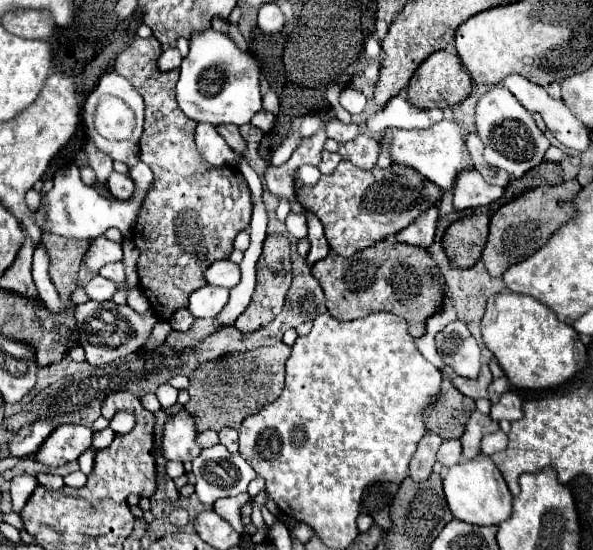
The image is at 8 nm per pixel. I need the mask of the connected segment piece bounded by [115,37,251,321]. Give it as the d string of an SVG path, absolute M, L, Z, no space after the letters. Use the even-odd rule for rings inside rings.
M135 37L133 43L121 51L115 59L115 71L129 79L129 83L141 93L145 99L145 127L141 135L141 161L147 163L155 173L155 183L151 191L147 193L147 203L143 203L143 221L139 213L139 223L135 225L133 243L139 249L139 285L143 293L147 295L155 315L159 321L171 321L173 313L179 307L189 305L189 295L203 287L205 281L205 269L219 261L227 259L233 251L233 239L239 231L249 227L251 219L251 197L249 187L243 175L237 169L215 169L207 167L197 155L195 155L195 143L193 143L193 129L197 127L195 121L187 119L183 111L177 105L175 99L175 85L179 79L179 71L159 71L157 59L161 55L161 45L155 37Z

